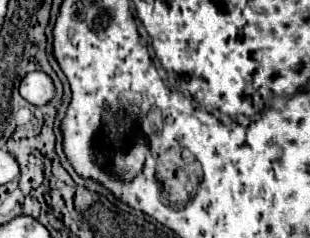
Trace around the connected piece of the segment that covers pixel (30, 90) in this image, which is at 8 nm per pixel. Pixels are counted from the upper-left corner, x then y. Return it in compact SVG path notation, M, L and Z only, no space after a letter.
M29 72L21 80L19 92L27 102L35 106L45 106L47 102L53 100L55 86L53 86L53 80L45 72Z

